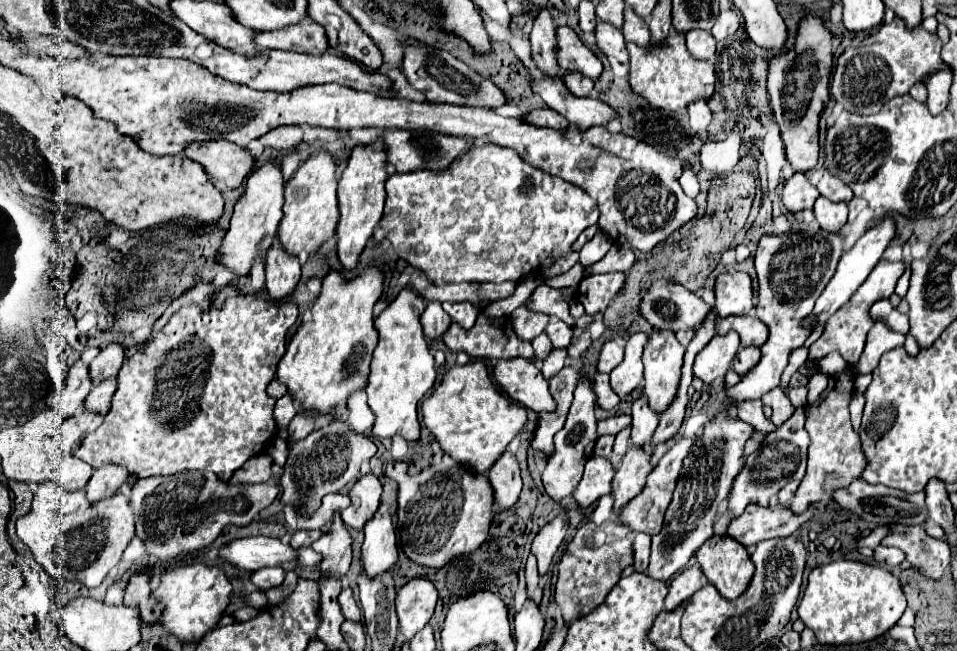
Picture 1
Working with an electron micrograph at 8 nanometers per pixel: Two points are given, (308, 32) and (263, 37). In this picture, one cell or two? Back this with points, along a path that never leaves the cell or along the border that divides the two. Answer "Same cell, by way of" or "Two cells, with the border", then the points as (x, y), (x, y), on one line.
Same cell, by way of (285, 40)

